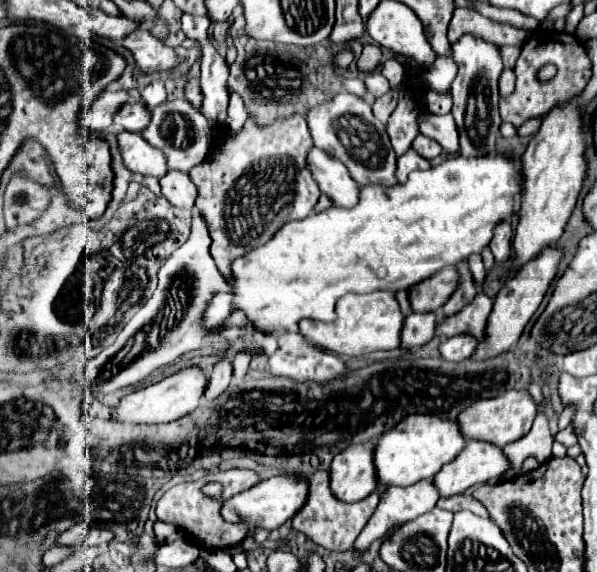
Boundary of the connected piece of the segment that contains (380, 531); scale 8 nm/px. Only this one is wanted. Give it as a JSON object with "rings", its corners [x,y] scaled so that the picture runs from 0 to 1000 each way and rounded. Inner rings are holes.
{"rings":[[[700,841],[697,848],[683,848],[677,855],[650,851],[637,865],[630,897],[623,900],[623,907],[596,942],[593,963],[610,967],[620,956],[620,949],[640,939],[650,925],[724,893],[734,872],[737,862],[724,841]]]}

